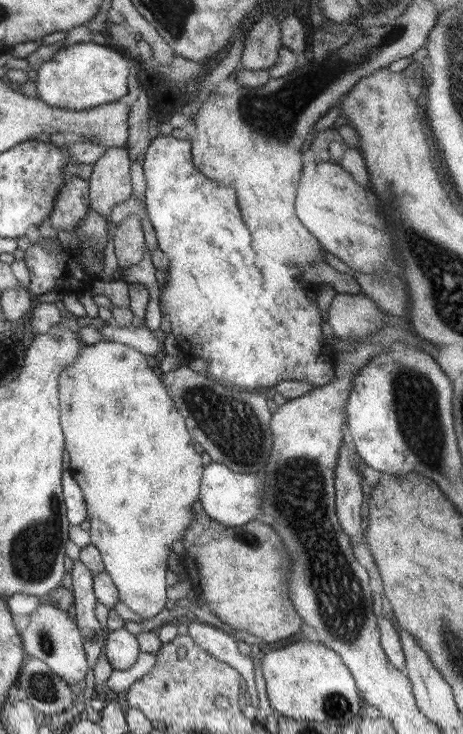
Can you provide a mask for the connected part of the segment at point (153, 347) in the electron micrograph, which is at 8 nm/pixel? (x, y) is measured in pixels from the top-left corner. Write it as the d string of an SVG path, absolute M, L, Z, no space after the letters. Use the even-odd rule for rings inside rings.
M105 324L98 329L103 341L111 341L117 344L123 344L131 349L137 350L143 356L153 357L163 349L162 342L159 342L153 331L146 326L121 328L112 327Z

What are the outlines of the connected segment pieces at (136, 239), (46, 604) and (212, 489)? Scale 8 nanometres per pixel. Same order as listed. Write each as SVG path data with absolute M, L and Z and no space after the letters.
M134 214L126 216L125 220L118 222L114 229L114 254L120 272L132 267L137 262L141 262L145 241L143 240L140 220Z
M41 599L29 617L29 622L20 635L25 656L44 662L51 672L73 689L81 687L85 676L86 656L71 611L59 610L48 600Z
M211 461L204 466L201 483L199 483L198 501L202 509L211 517L225 526L243 526L250 520L261 519L261 478L255 474L233 472L223 464Z

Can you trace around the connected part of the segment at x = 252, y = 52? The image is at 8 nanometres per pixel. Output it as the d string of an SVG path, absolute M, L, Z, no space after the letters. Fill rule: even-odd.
M262 14L247 30L245 34L245 46L241 51L240 68L245 70L267 70L275 64L278 54L277 51L281 48L280 33L278 19L274 16Z

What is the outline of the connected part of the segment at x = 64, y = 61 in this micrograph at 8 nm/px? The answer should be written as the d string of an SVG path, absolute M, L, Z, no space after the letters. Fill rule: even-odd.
M78 42L61 47L36 70L36 98L50 107L80 111L107 104L127 94L129 62L127 55L114 46Z

